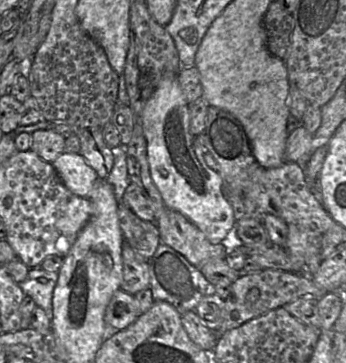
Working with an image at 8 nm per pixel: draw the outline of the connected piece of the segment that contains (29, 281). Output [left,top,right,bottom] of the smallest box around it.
[18,267,58,321]

